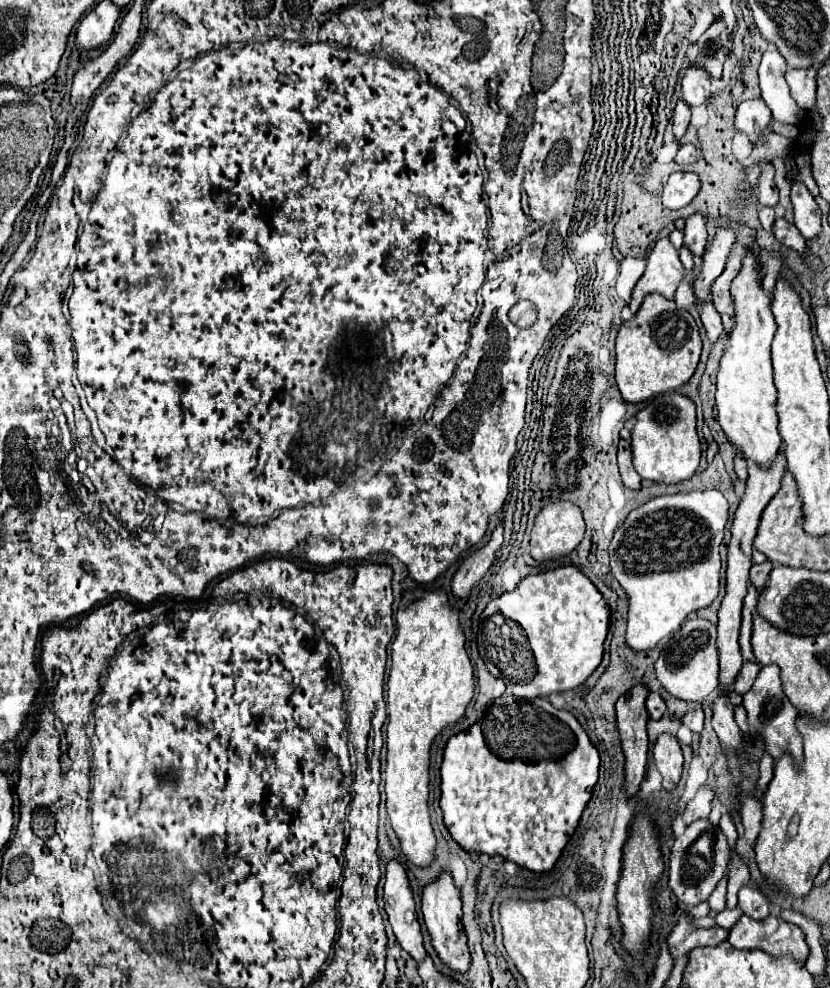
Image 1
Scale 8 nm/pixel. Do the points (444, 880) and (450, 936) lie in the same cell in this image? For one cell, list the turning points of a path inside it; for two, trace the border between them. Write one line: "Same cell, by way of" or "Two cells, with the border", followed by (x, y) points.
Same cell, by way of (443, 908)

